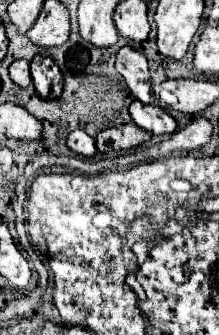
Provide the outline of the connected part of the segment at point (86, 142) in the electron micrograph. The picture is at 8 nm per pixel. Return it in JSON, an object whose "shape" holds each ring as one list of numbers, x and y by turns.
{"shape":[[74,130,68,136,68,148,84,158,92,158,98,150,94,146,94,138,90,138,84,130]]}

